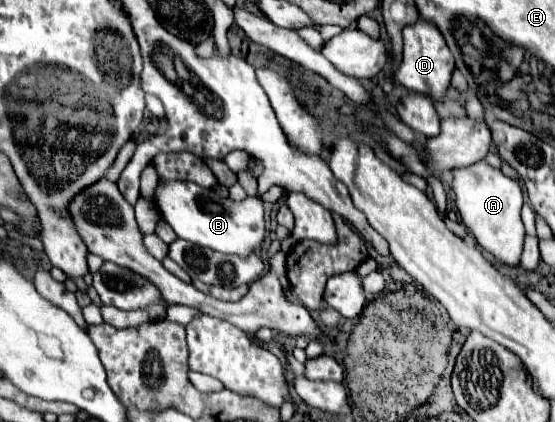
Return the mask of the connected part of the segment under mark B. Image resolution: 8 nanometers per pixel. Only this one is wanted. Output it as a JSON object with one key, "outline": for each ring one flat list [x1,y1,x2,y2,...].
{"outline":[[160,182,154,192,154,202,162,214,162,220,172,226,178,238,190,240,204,248,246,258,260,250,264,242,266,212,260,198,244,198,238,202,230,196,216,194,214,190,200,188,194,182]]}

